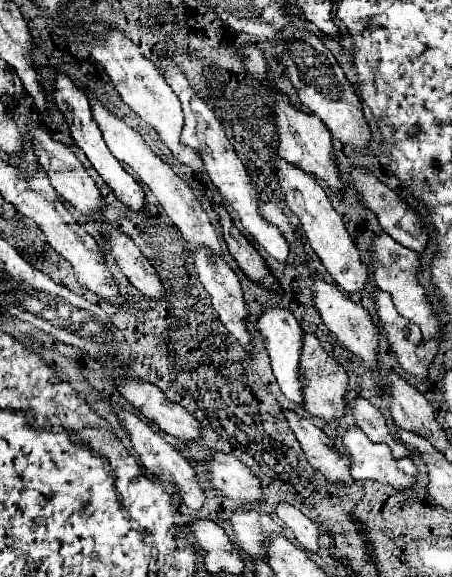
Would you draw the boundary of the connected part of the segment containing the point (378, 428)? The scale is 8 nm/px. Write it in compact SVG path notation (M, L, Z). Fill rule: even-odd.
M355 399L351 403L351 409L353 409L353 415L357 419L357 425L363 429L363 433L371 441L375 441L375 443L387 443L391 447L395 459L411 455L411 451L401 441L397 441L395 435L391 433L391 429L387 427L387 419L367 399Z

